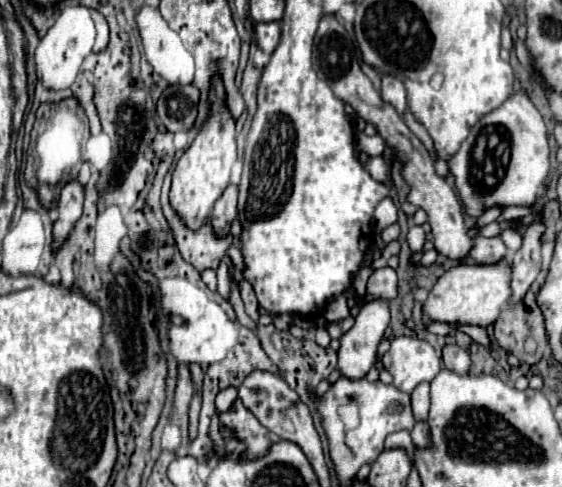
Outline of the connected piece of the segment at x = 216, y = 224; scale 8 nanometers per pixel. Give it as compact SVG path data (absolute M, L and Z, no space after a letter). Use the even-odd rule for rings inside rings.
M229 184L221 198L215 202L215 208L211 212L211 224L217 230L217 234L227 234L231 228L231 222L237 216L237 194L239 188L235 184Z

